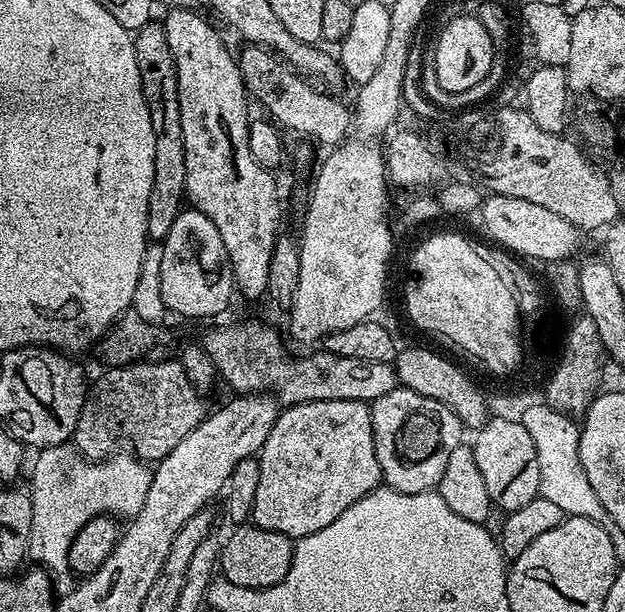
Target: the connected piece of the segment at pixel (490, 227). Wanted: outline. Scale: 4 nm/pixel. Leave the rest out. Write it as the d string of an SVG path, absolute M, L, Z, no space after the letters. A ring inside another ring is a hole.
M490 193L479 207L479 215L485 221L485 230L494 238L498 247L520 256L522 259L538 258L541 264L563 261L574 257L582 235L563 216L555 216L548 208L530 204L527 200L515 200L515 196Z

